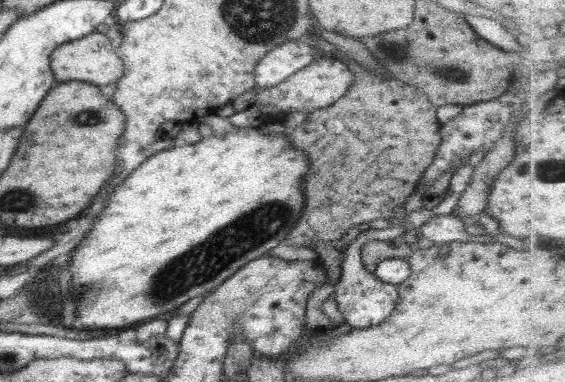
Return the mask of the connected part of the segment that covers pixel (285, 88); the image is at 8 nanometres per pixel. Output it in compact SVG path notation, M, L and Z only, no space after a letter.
M322 55L313 59L305 68L290 74L275 86L266 89L253 86L255 91L253 104L257 104L260 114L265 116L267 113L267 116L271 116L271 122L275 116L283 118L283 116L293 114L293 112L310 113L322 109L324 106L332 105L333 102L340 99L355 79L357 78L353 76L353 72L349 72L346 62Z

